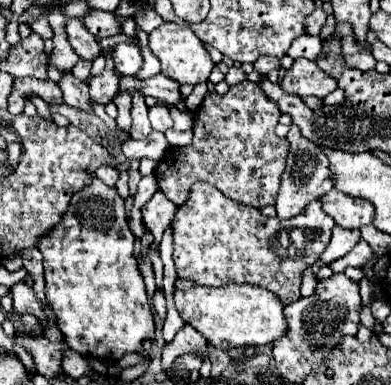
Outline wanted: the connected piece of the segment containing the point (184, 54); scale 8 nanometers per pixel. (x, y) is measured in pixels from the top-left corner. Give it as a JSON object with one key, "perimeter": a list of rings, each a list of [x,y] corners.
{"perimeter":[[[164,22],[154,32],[150,32],[148,46],[156,54],[156,58],[160,60],[162,74],[172,78],[172,80],[176,80],[178,84],[192,84],[192,86],[196,86],[200,82],[206,82],[210,72],[212,72],[212,68],[214,68],[214,62],[210,60],[210,54],[206,52],[206,48],[198,40],[198,36],[194,36],[190,26]]]}

